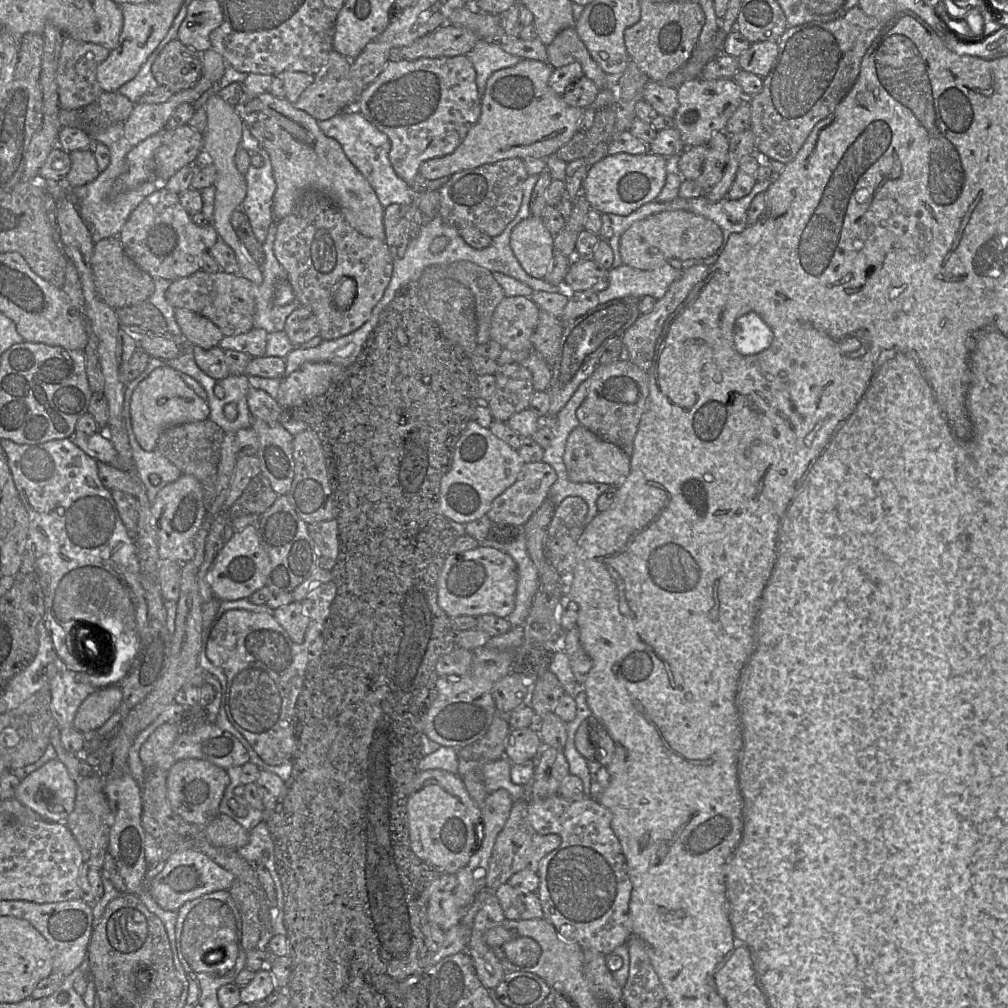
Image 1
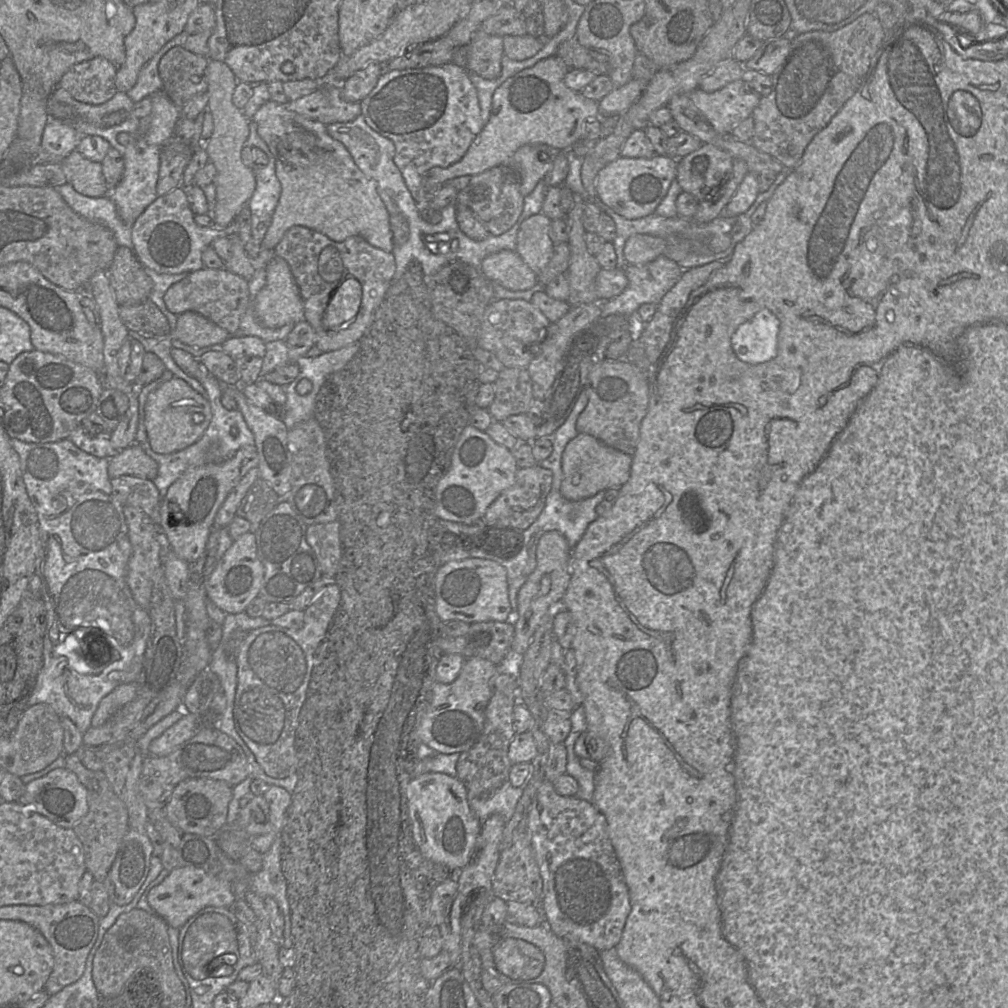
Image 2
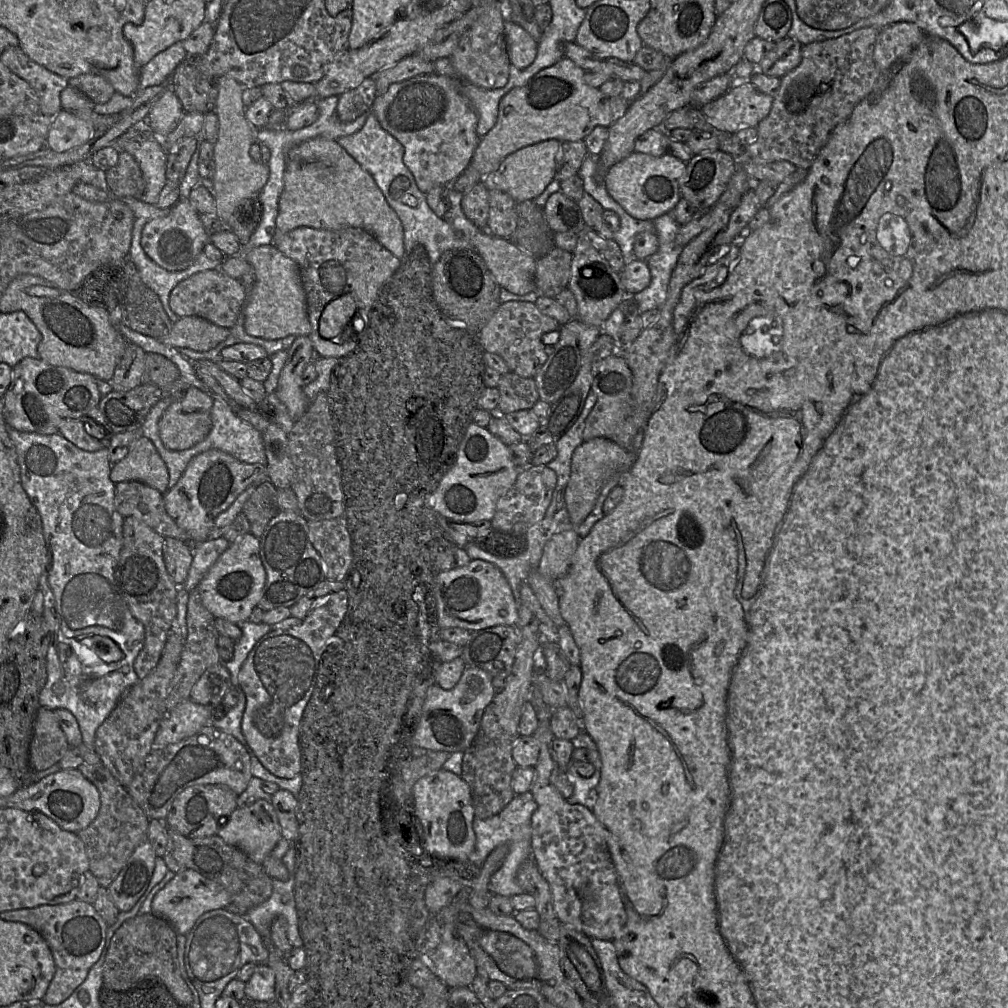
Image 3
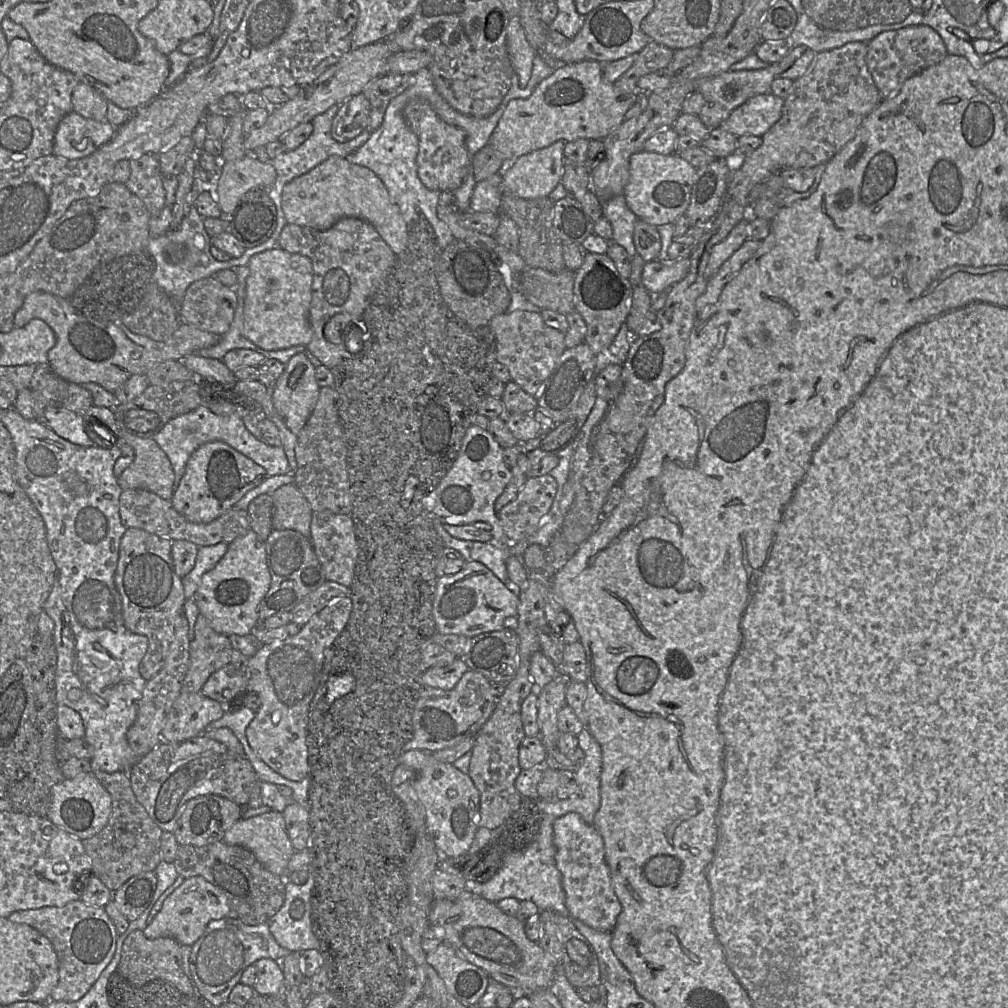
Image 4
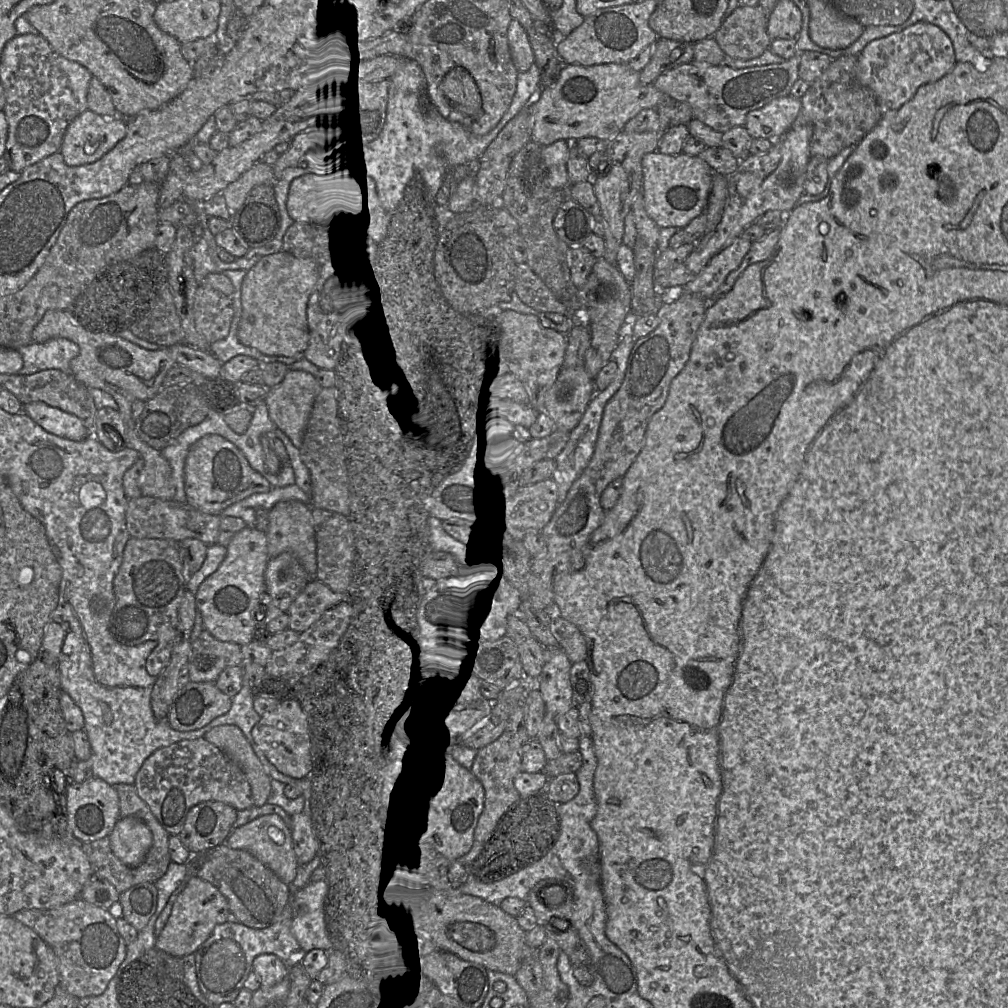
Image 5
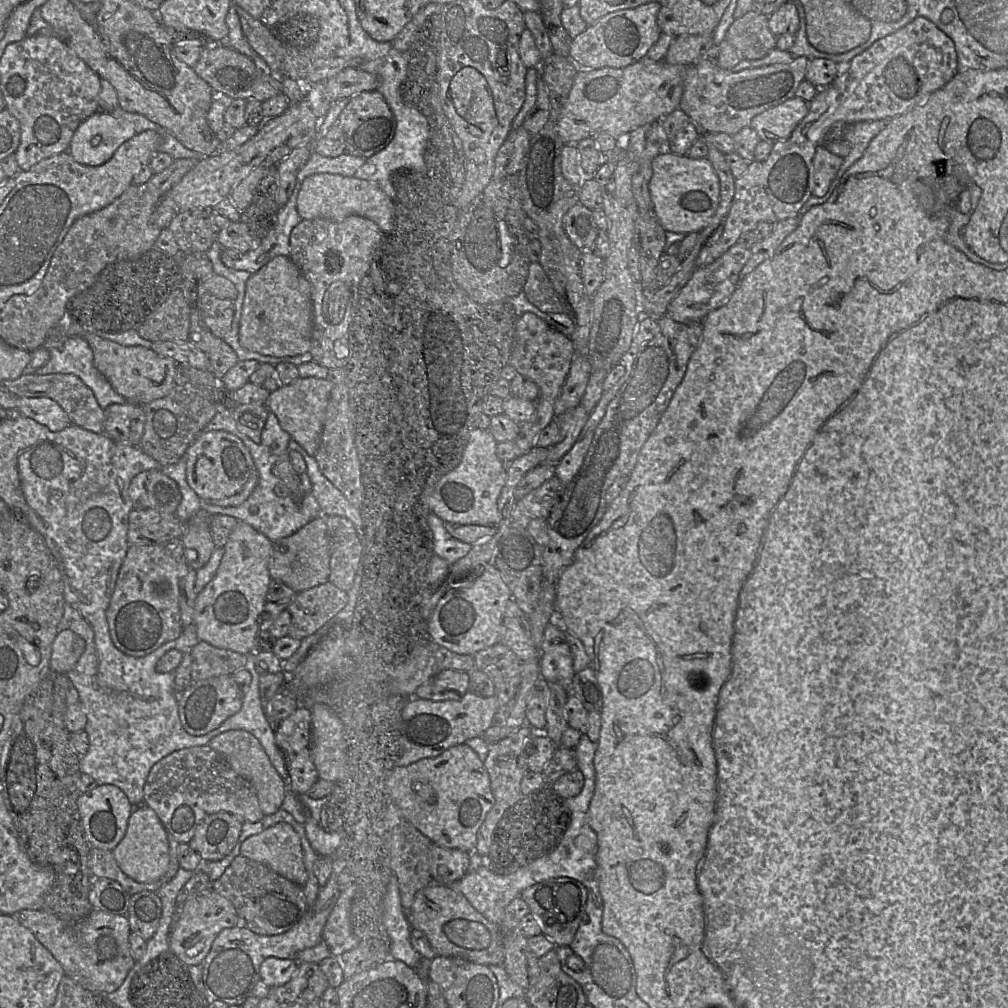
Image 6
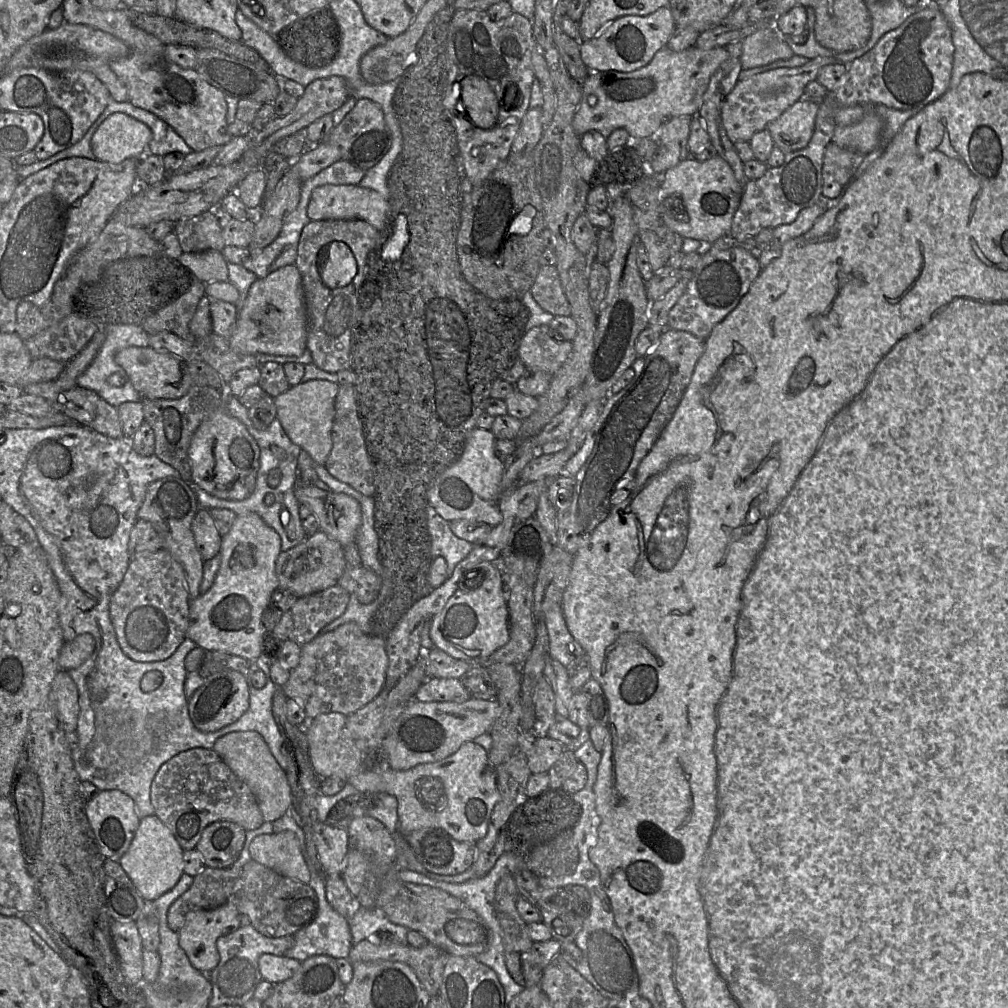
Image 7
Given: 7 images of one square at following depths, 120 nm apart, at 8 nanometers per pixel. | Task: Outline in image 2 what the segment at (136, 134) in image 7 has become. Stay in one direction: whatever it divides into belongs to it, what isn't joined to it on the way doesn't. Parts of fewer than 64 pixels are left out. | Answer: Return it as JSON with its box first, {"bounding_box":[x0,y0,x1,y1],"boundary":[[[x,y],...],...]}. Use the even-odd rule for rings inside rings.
{"bounding_box":[34,119,81,164],"boundary":[[[49,119],[43,131],[41,149],[34,158],[34,164],[49,164],[62,159],[77,149],[81,136],[69,120]]]}

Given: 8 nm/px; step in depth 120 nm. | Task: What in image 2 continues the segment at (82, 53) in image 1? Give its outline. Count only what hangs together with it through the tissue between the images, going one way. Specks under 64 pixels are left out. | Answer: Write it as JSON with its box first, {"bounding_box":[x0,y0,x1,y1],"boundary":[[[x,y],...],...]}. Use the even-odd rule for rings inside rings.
{"bounding_box":[57,57,117,105],"boundary":[[[103,57],[73,65],[60,79],[57,87],[67,91],[78,102],[100,105],[117,92],[117,68]]]}

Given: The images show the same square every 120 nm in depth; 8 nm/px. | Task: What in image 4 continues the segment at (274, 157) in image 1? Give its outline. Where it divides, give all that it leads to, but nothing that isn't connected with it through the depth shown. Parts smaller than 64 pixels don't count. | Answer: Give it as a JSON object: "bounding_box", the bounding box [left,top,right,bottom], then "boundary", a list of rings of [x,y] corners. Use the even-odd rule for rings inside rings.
{"bounding_box":[281,155,409,256],"boundary":[[[337,155],[288,182],[283,188],[281,207],[287,224],[327,230],[343,217],[357,217],[371,223],[396,256],[407,244],[409,225],[381,179],[368,168]]]}

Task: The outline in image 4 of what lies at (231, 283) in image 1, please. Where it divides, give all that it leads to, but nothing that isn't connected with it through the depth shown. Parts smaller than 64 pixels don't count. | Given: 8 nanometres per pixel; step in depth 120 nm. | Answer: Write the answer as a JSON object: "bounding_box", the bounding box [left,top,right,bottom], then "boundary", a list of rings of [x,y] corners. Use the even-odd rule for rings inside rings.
{"bounding_box":[180,276,237,336],"boundary":[[[213,276],[193,282],[180,305],[180,323],[223,336],[233,321],[237,307],[235,288],[220,283]]]}

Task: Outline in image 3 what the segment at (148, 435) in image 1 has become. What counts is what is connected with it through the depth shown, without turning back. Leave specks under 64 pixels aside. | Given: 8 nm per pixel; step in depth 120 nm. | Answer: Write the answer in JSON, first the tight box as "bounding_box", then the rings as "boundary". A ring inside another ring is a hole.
{"bounding_box":[159,386,213,451],"boundary":[[[189,386],[179,399],[173,401],[166,408],[159,420],[159,435],[164,446],[171,451],[182,451],[201,442],[212,427],[210,410],[213,402],[212,394],[204,393],[194,386]]]}

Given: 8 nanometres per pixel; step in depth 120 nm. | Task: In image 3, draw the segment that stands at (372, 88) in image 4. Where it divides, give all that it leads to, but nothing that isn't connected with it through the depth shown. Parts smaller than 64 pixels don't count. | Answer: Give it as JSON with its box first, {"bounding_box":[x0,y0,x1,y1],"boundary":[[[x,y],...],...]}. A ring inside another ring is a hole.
{"bounding_box":[372,53,434,96],"boundary":[[[414,53],[393,66],[375,73],[372,77],[376,85],[376,96],[385,93],[393,83],[402,82],[422,74],[434,73],[433,62],[426,60],[418,53]]]}

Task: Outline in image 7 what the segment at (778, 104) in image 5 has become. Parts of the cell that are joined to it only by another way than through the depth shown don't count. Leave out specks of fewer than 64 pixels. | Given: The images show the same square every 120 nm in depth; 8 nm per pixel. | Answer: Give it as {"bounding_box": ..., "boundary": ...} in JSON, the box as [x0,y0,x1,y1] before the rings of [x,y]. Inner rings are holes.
{"bounding_box":[766,98,819,154],"boundary":[[[801,98],[787,108],[766,127],[774,145],[778,146],[784,154],[806,147],[813,136],[819,108],[818,101],[808,98]]]}

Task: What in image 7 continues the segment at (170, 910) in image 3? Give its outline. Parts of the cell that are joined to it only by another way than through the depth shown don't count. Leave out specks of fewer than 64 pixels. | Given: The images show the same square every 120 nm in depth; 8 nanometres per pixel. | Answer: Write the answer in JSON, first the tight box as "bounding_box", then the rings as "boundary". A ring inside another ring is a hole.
{"bounding_box":[178,902,240,974],"boundary":[[[227,902],[215,909],[194,910],[186,915],[185,922],[178,931],[178,942],[194,968],[208,974],[217,966],[217,940],[240,927],[239,914],[235,905]]]}

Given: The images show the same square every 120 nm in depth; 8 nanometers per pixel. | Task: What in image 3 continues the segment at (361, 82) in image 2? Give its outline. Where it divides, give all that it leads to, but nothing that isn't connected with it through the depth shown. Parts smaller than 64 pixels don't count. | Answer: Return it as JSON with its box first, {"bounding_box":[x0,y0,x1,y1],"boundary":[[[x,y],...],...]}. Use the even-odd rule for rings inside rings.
{"bounding_box":[337,77,376,122],"boundary":[[[367,77],[354,89],[338,96],[337,116],[341,122],[352,122],[371,109],[376,97],[376,85],[373,77]]]}

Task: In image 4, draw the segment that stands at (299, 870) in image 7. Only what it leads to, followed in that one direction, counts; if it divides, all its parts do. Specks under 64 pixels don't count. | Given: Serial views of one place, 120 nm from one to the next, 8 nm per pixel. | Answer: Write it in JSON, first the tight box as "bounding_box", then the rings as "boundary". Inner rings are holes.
{"bounding_box":[223,810,295,878],"boundary":[[[271,810],[249,818],[240,818],[225,833],[223,841],[249,849],[257,860],[270,872],[287,878],[288,862],[295,849],[288,837],[283,815]]]}

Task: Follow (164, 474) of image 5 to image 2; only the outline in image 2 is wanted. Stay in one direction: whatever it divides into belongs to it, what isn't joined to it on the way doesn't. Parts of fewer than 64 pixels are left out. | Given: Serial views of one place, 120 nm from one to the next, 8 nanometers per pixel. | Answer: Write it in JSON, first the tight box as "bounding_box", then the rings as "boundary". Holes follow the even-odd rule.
{"bounding_box":[107,441,158,481],"boundary":[[[135,441],[115,452],[109,459],[107,471],[110,479],[129,475],[153,481],[158,474],[158,464]]]}

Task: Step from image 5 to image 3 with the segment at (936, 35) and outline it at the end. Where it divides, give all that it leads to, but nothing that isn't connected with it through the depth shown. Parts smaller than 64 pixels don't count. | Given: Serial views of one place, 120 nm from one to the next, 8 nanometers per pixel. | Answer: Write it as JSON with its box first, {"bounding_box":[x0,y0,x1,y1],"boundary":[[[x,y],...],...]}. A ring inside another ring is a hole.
{"bounding_box":[873,22,926,71],"boundary":[[[895,22],[879,30],[873,52],[880,71],[896,67],[923,40],[926,33],[911,22]]]}

